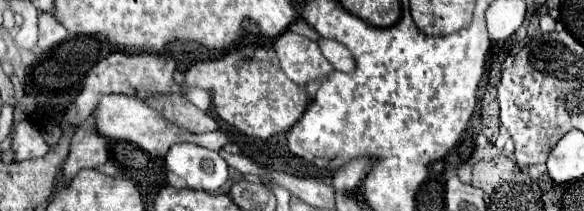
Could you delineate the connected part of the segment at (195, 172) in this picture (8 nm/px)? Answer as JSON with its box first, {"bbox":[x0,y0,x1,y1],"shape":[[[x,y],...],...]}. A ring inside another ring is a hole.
{"bbox":[164,143,228,191],"shape":[[[176,143],[164,157],[166,169],[182,177],[190,189],[218,191],[228,179],[226,161],[196,143]]]}

